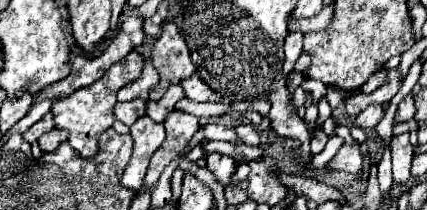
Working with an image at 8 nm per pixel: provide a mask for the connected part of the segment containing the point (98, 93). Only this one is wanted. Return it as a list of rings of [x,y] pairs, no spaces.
[[[132,50],[122,62],[116,62],[112,68],[108,68],[106,74],[104,74],[104,78],[96,80],[94,84],[90,84],[86,88],[76,90],[72,96],[54,100],[54,104],[52,104],[54,124],[58,128],[66,128],[70,132],[68,142],[70,142],[70,146],[82,158],[90,158],[90,156],[94,156],[98,152],[98,138],[100,138],[100,134],[114,124],[114,112],[112,112],[112,108],[116,104],[116,92],[122,86],[126,86],[132,80],[136,80],[140,76],[142,66],[144,66],[142,56],[136,50]]]

